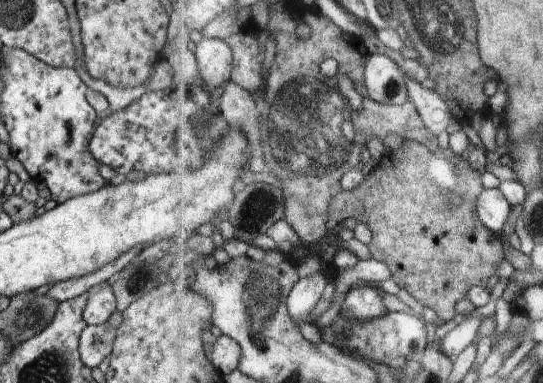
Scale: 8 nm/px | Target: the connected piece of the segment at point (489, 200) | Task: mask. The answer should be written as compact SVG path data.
M501 187L486 189L478 202L481 219L492 230L503 231L510 220L513 204Z

